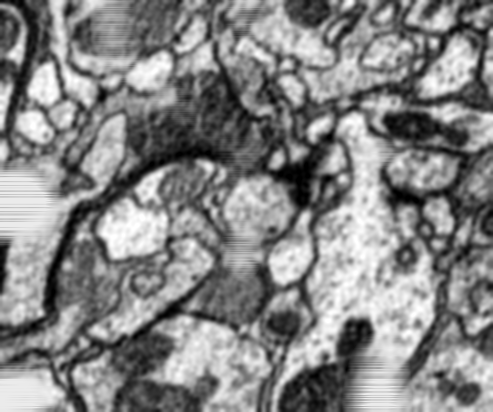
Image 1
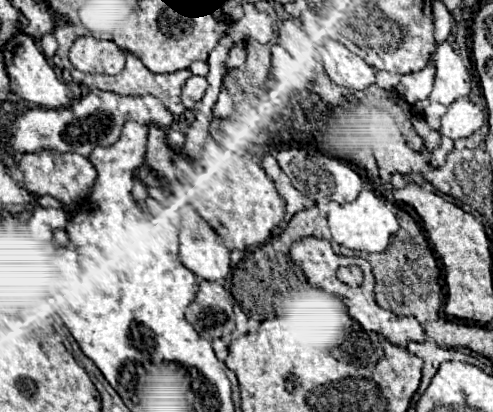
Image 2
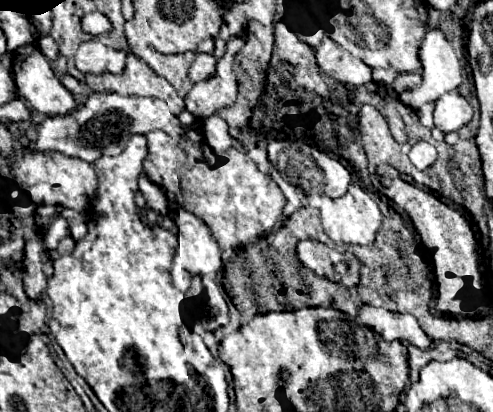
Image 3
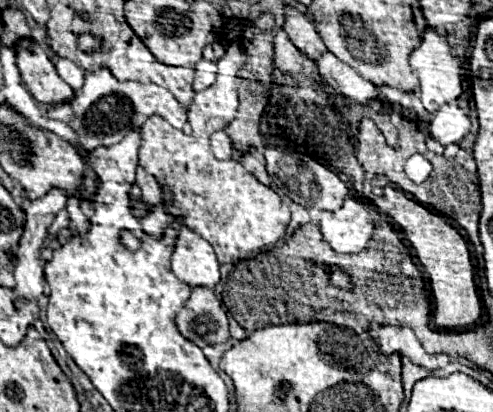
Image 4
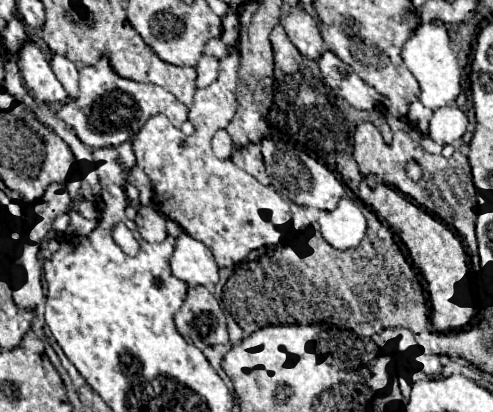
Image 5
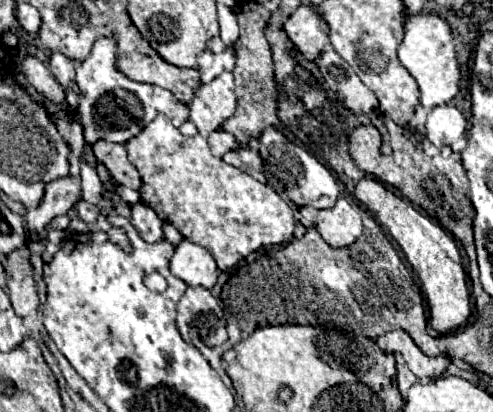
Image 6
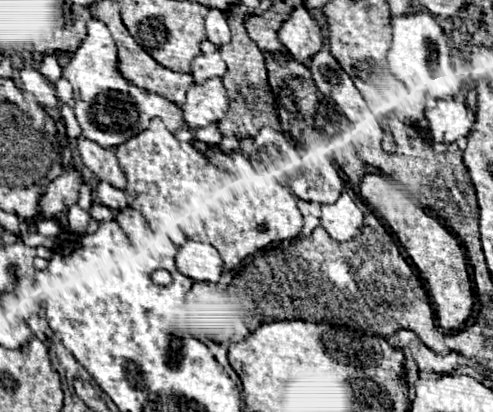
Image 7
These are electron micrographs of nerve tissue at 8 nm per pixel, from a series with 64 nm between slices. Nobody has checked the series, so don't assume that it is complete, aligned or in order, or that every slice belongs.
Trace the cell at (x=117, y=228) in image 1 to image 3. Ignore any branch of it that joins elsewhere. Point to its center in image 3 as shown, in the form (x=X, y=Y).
(x=355, y=219)

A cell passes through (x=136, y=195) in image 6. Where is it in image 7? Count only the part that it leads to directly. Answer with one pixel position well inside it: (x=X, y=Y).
(x=111, y=197)

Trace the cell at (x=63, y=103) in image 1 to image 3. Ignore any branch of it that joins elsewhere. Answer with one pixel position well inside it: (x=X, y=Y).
(x=426, y=113)

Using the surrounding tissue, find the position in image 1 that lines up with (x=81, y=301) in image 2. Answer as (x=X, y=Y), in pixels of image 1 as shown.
(x=414, y=310)

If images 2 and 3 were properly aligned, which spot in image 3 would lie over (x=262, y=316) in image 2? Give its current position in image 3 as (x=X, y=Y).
(x=255, y=310)

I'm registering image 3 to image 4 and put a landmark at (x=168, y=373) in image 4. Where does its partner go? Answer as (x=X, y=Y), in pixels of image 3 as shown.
(x=169, y=385)

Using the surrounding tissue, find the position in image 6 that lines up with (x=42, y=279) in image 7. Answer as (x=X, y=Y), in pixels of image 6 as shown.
(x=48, y=272)

